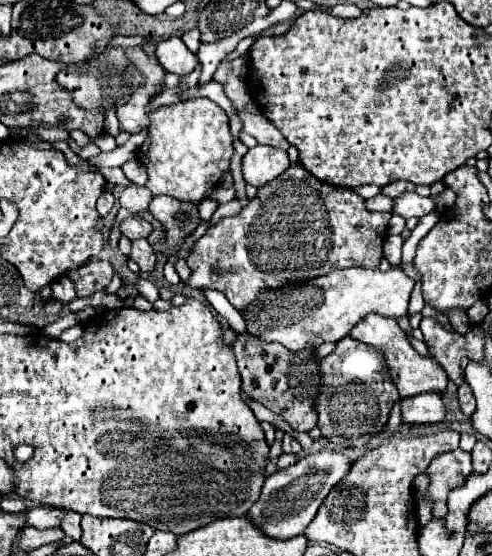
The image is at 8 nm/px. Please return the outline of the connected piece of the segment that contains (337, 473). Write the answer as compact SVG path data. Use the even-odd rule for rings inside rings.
M323 449L319 453L309 453L301 457L295 465L279 469L277 473L265 479L261 497L251 507L249 517L269 537L289 539L289 537L301 535L307 529L307 525L313 521L327 493L349 473L349 469L351 469L351 463L341 451Z

